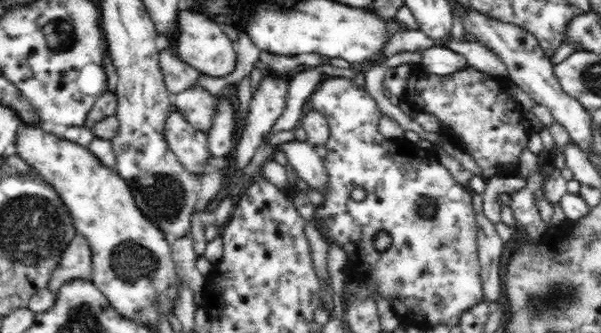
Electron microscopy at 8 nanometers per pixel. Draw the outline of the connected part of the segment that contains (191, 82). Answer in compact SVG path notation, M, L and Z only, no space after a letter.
M161 52L159 57L160 70L164 74L166 88L171 95L181 93L186 89L197 87L199 70L179 61L170 53Z

